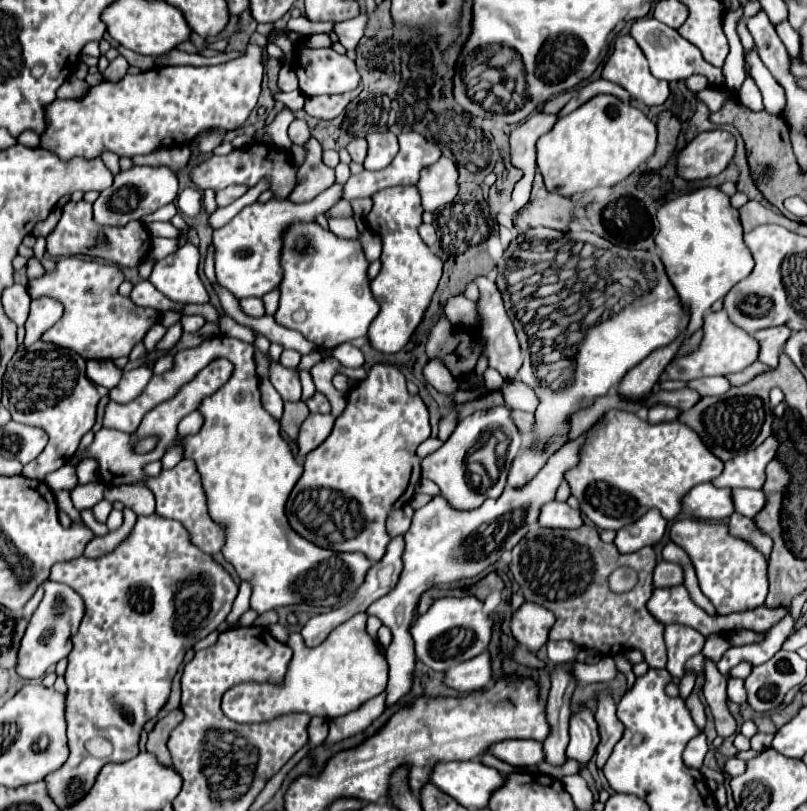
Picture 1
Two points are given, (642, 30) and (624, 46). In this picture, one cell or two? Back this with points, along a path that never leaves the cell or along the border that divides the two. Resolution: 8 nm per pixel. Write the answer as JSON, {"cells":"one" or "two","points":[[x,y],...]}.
{"cells":"two","points":[[630,34],[641,48],[641,51],[643,51],[643,55],[647,58],[651,73],[657,79],[668,82]]}

